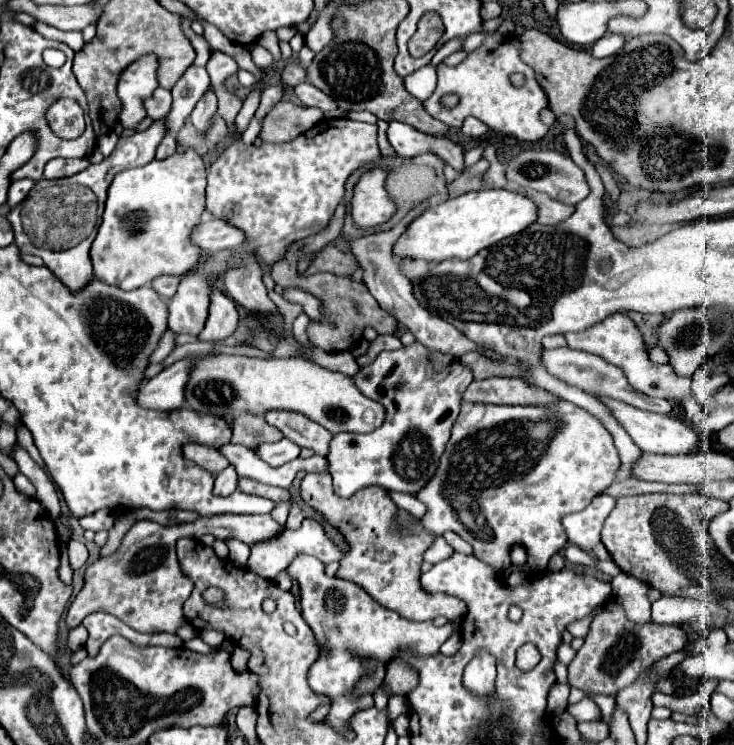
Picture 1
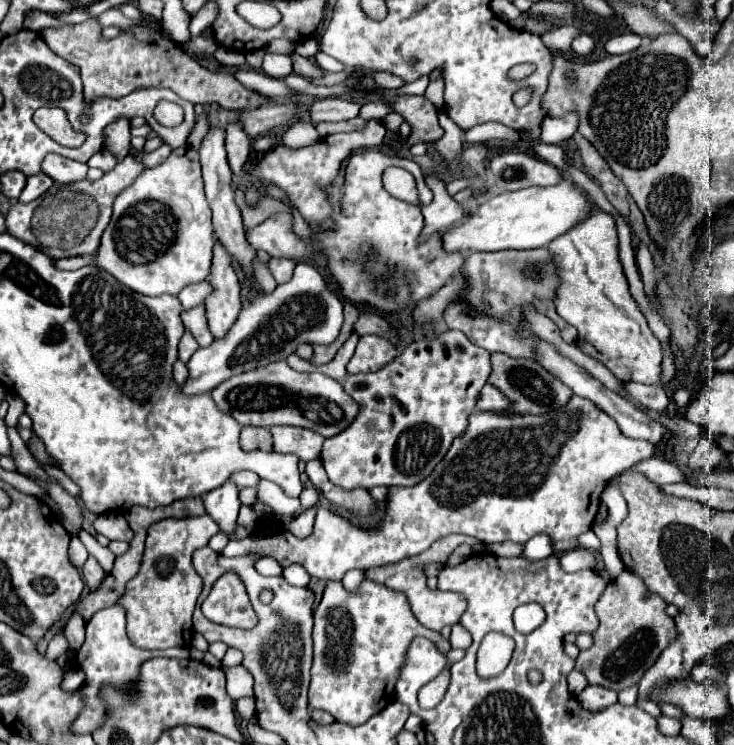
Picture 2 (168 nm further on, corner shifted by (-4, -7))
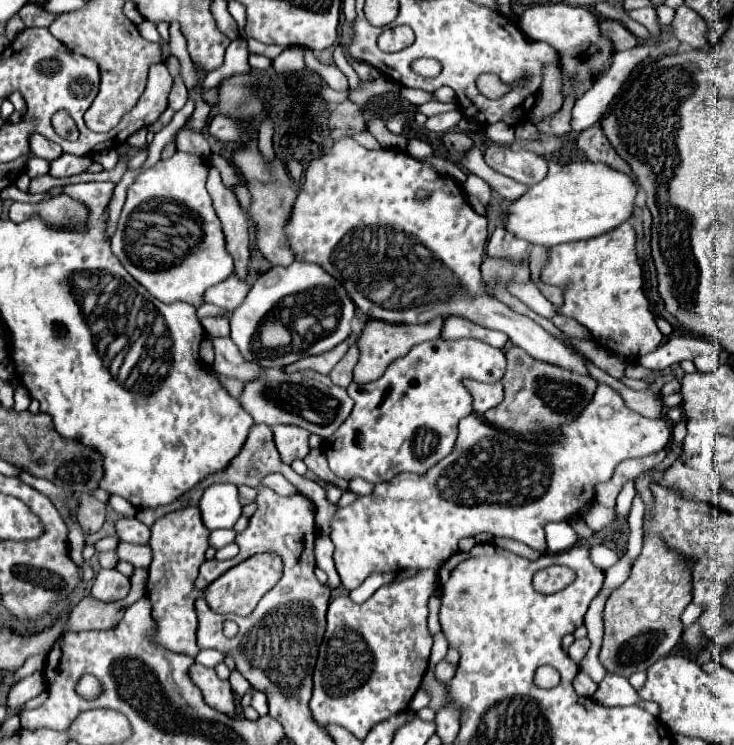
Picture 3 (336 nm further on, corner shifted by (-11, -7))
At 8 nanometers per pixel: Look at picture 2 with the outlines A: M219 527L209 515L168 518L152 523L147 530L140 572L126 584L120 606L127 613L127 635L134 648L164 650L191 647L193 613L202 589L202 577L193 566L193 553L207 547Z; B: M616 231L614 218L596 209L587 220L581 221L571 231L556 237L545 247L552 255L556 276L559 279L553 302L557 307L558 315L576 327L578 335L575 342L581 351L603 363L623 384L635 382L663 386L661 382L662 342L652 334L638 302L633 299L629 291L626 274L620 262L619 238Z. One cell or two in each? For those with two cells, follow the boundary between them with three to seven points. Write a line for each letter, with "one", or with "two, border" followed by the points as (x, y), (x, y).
A: one
B: one

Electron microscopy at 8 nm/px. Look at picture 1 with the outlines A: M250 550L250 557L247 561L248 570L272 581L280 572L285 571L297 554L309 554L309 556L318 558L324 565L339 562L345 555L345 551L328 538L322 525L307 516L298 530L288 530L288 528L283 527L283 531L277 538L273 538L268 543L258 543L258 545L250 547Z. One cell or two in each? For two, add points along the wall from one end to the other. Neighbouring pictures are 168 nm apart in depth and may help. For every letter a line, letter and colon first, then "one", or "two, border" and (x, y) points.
A: one

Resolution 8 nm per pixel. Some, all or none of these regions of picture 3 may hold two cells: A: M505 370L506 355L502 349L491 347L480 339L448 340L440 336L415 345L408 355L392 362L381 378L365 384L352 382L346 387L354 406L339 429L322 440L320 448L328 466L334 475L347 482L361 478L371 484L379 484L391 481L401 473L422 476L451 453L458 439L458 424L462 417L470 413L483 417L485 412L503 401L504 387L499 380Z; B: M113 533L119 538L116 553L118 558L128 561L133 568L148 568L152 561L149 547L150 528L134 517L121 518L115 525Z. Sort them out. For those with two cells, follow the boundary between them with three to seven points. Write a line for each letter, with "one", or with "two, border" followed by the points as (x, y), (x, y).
A: two, border (498, 381), (465, 381), (465, 386), (472, 397), (474, 412)
B: two, border (120, 541), (134, 542), (147, 544)

